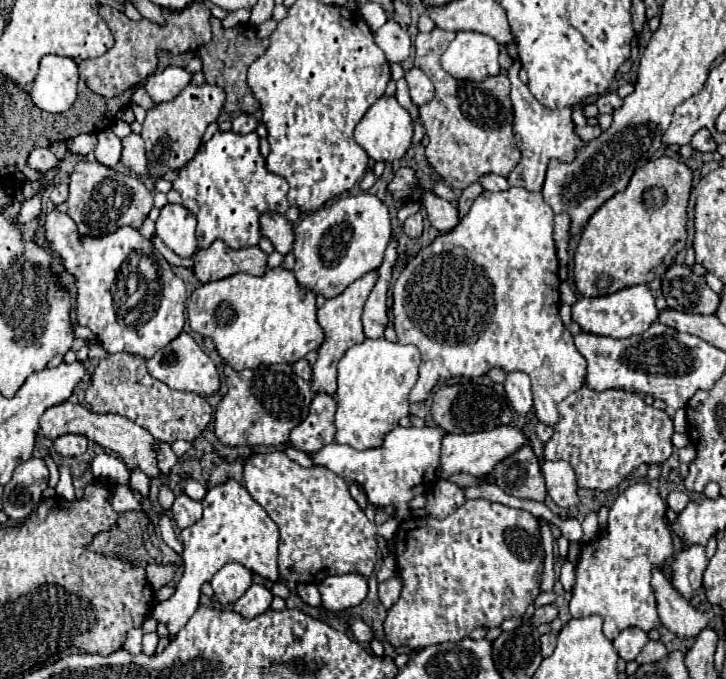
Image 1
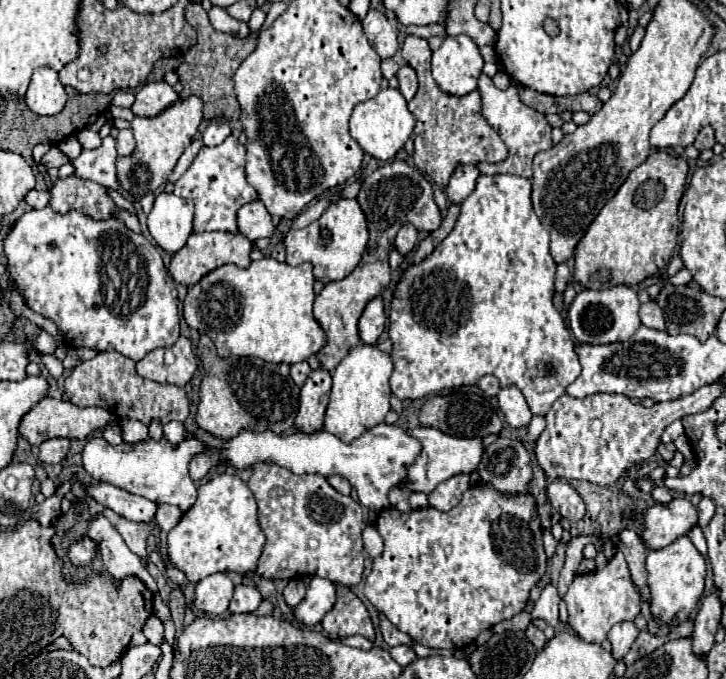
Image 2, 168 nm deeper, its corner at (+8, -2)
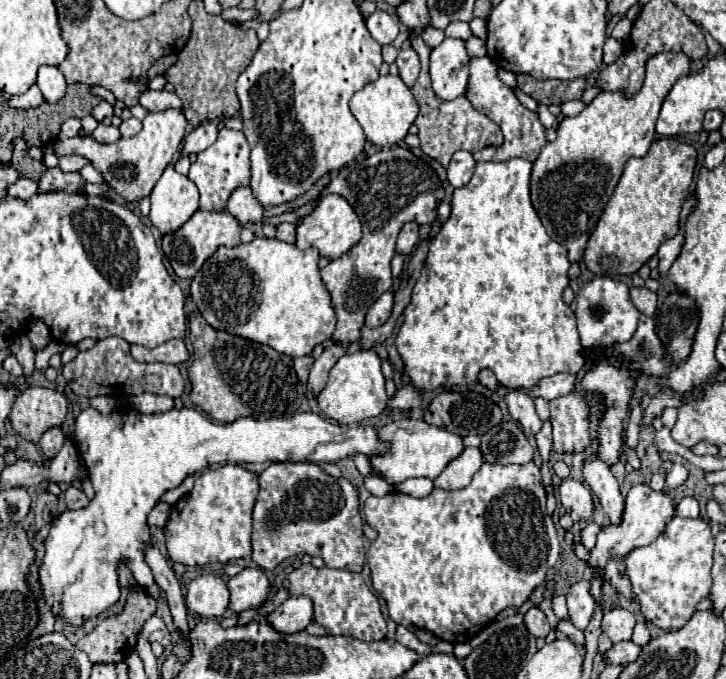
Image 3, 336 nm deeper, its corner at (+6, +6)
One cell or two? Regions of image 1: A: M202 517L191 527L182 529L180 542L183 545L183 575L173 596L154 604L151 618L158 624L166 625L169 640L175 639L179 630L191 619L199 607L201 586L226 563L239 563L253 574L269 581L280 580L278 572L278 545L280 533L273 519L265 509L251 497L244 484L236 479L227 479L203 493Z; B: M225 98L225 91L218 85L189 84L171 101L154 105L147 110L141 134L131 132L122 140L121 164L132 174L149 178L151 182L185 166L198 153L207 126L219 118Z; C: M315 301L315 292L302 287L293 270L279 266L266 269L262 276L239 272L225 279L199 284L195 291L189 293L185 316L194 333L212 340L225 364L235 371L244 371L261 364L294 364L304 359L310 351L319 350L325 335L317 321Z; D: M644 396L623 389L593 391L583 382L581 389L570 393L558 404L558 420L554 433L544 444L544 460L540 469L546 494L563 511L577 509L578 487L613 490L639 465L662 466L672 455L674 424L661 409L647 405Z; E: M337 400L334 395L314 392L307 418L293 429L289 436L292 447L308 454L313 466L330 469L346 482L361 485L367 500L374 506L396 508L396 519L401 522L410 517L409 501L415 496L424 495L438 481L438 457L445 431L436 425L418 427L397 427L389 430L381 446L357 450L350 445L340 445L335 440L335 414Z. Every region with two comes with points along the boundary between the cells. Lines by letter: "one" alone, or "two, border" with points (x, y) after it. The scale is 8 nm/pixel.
A: one
B: two, border (140, 135), (145, 146), (144, 155), (148, 177)
C: one
D: two, border (544, 460), (564, 460), (574, 472), (578, 486)
E: two, border (334, 442), (322, 445), (307, 453)

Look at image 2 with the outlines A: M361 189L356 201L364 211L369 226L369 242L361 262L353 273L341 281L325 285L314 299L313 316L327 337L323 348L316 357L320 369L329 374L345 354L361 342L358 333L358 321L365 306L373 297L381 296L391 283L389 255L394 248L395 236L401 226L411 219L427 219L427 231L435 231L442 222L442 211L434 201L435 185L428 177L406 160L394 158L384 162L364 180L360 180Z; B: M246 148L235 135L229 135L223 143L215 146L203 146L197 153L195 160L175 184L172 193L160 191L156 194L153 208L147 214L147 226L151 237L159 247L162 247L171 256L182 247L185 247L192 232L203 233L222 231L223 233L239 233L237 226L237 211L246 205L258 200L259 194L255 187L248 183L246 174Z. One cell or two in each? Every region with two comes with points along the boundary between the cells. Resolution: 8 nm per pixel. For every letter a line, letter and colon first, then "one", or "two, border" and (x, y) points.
A: one
B: two, border (172, 193), (188, 198), (191, 201), (193, 205), (193, 231)

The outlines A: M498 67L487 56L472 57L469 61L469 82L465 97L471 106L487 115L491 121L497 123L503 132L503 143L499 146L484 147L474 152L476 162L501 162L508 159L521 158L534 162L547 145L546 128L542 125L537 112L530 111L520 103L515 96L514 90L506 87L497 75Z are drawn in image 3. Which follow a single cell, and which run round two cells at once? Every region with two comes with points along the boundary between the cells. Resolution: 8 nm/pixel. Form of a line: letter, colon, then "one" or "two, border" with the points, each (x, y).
A: one

